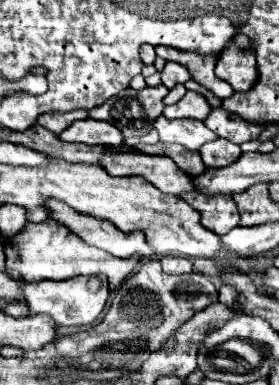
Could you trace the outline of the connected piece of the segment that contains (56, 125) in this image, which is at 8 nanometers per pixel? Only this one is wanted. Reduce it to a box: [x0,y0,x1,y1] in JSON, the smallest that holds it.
[38,110,88,134]

